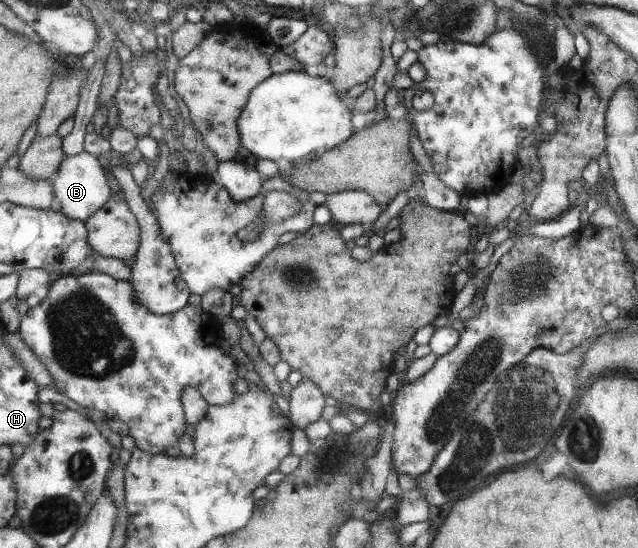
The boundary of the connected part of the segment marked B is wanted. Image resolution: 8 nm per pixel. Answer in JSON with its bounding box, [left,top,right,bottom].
[52,152,110,222]

